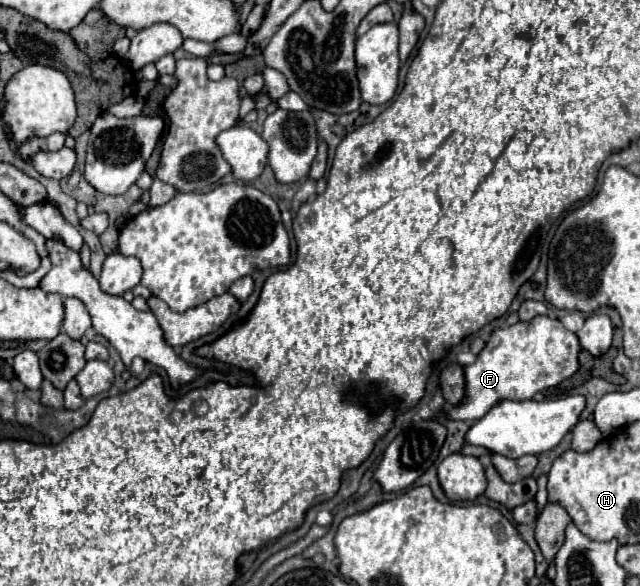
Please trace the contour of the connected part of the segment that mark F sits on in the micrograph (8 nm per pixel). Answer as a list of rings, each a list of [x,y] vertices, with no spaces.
[[[548,316],[496,328],[486,342],[486,348],[478,354],[478,360],[464,366],[466,400],[462,406],[454,406],[446,412],[454,420],[478,420],[502,400],[530,400],[536,392],[552,388],[570,378],[578,370],[578,354],[578,336]]]

